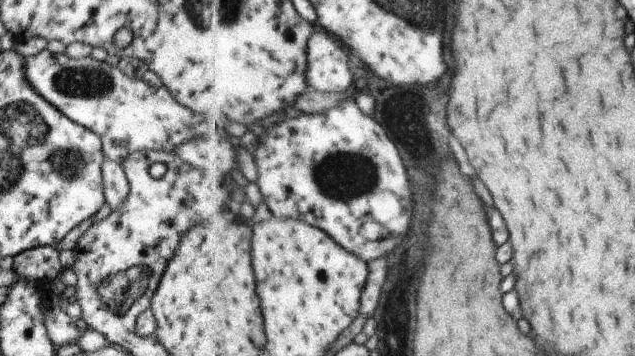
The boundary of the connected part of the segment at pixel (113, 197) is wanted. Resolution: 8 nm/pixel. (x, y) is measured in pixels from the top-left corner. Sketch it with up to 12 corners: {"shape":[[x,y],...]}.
{"shape":[[103,158],[102,195],[110,210],[128,196],[121,165]]}

